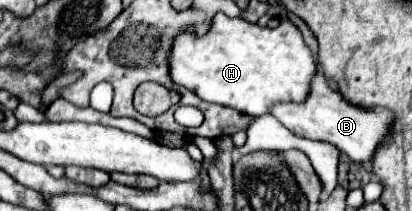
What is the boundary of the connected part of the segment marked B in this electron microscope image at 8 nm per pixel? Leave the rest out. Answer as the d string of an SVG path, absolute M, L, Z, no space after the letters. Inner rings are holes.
M316 72L310 82L310 96L302 104L274 104L270 108L270 114L286 126L292 134L308 138L308 140L320 140L320 142L330 142L334 144L344 156L348 156L354 162L370 162L374 150L386 136L386 132L392 128L394 114L388 112L386 108L358 108L352 106L342 98L340 92L332 90L328 80L324 78L322 72Z

